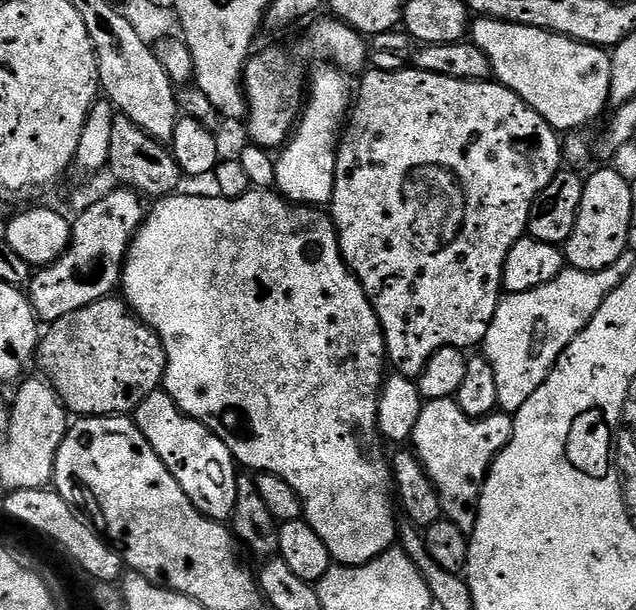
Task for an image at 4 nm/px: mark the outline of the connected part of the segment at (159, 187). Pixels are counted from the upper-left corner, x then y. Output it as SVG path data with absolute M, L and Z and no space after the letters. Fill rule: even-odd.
M115 114L115 125L111 125L111 157L108 170L118 179L118 184L132 189L142 196L164 197L172 195L183 180L183 172L172 150L166 144L152 139L135 121L126 115Z

